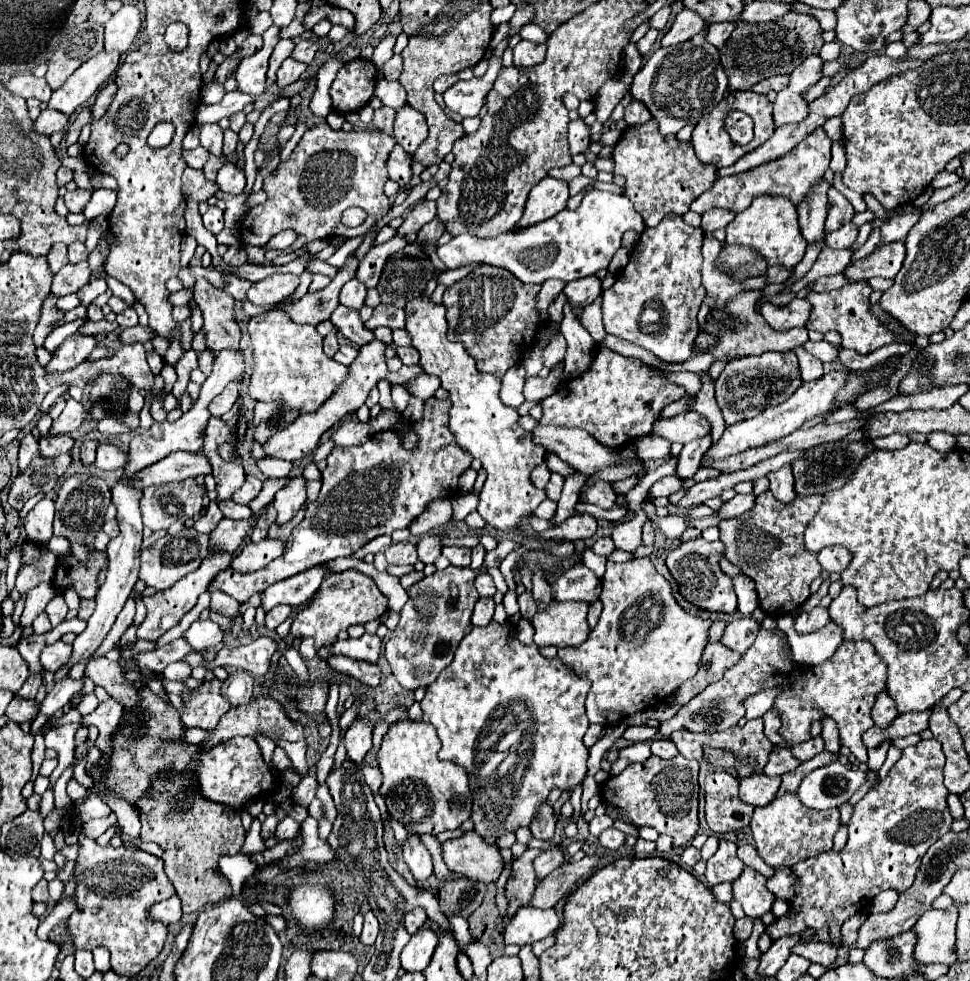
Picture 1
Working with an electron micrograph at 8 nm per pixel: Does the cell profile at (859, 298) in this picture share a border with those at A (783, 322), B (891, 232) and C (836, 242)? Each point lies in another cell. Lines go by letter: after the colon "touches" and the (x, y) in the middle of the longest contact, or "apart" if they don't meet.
A: touches (810, 311)
B: apart
C: apart

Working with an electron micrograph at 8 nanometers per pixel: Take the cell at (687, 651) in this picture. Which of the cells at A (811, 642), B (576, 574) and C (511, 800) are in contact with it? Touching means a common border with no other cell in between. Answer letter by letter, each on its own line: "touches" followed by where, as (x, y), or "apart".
A: apart
B: touches (601, 589)
C: touches (581, 677)

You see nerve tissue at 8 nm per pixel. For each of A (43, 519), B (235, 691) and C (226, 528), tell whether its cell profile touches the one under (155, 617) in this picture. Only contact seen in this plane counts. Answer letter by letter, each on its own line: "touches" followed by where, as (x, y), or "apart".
A: apart
B: apart
C: touches (221, 552)

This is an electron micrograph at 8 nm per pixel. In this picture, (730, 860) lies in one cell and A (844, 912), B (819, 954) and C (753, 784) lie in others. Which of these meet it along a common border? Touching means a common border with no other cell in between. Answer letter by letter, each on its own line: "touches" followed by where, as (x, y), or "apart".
A: apart
B: apart
C: apart

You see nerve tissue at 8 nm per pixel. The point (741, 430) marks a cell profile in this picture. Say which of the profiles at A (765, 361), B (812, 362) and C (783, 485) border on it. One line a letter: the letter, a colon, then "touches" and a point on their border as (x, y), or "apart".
A: touches (767, 408)
B: touches (814, 379)
C: apart

